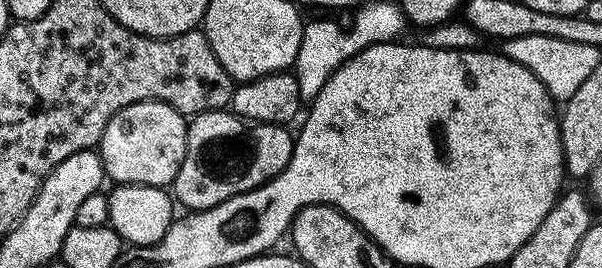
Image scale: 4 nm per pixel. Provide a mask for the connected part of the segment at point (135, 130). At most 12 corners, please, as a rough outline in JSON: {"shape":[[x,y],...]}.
{"shape":[[120,110],[99,147],[122,186],[172,187],[188,152],[186,115]]}

